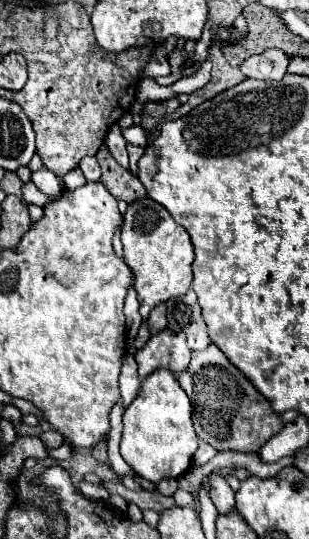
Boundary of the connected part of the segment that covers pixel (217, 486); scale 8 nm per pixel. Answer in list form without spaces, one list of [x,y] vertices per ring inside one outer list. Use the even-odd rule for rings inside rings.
[[[210,475],[206,478],[209,482],[209,495],[215,503],[215,507],[219,509],[229,509],[235,507],[235,499],[233,499],[233,491],[227,485],[227,481],[219,475]]]

